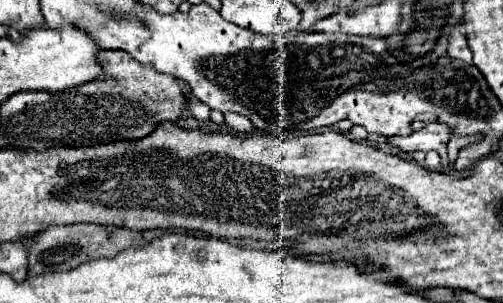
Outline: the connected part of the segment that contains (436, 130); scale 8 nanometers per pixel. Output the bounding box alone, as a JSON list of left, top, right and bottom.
[386,122,450,156]

